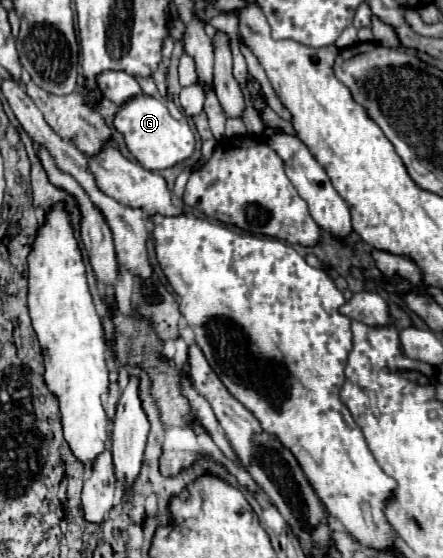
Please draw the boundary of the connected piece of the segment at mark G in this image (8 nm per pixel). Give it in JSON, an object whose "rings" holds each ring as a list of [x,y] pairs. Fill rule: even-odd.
{"rings":[[[148,94],[132,96],[122,104],[114,114],[114,128],[124,136],[124,142],[130,154],[146,168],[146,170],[164,170],[170,168],[194,152],[194,134],[186,122],[178,122],[170,116],[166,104]]]}

